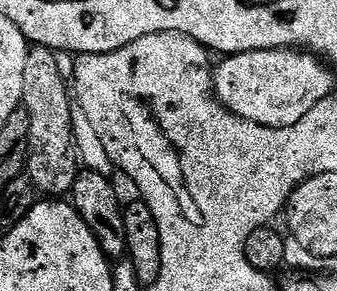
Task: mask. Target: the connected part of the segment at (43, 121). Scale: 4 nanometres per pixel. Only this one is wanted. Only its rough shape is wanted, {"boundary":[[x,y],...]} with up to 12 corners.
{"boundary":[[30,46],[27,178],[45,197],[79,174],[71,91],[58,56]]}

